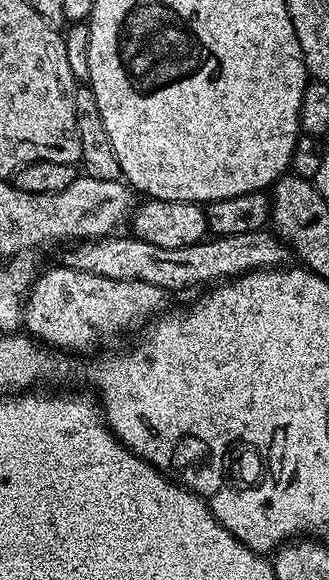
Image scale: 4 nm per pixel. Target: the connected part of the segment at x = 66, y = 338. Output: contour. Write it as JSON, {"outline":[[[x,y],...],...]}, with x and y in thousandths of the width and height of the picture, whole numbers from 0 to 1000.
{"outline":[[[188,453],[170,464],[143,464],[94,491],[94,507],[76,512],[76,567],[91,579],[146,591],[179,605],[216,602],[289,602],[322,581],[350,581],[359,574],[386,574],[444,562],[474,543],[511,531],[511,500],[465,495],[426,484],[371,484],[331,481],[307,474],[261,471],[243,464],[216,464]]]}

